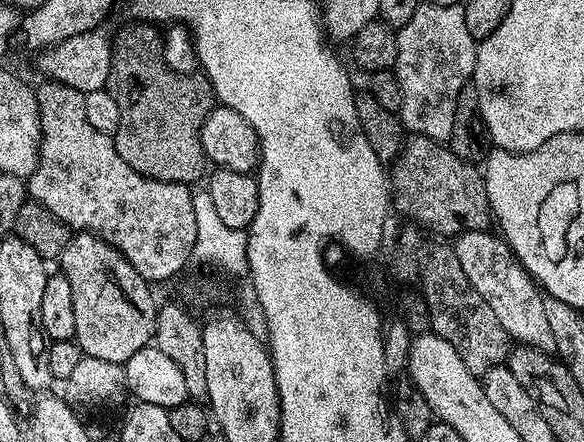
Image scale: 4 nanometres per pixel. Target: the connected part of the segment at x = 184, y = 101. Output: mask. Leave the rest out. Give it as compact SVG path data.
M141 21L129 25L113 36L110 76L106 79L112 101L120 105L120 125L112 136L116 153L136 173L169 183L194 185L208 171L200 133L208 113L216 105L214 90L201 74L173 71L166 64L162 56L164 39L157 26Z

